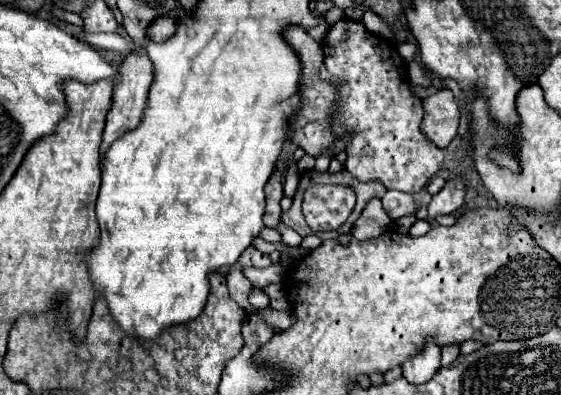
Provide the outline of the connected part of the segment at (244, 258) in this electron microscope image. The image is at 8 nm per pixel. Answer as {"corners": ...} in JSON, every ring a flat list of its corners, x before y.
{"corners":[[251,245,239,257,238,263,242,268,251,266,263,268,267,267,268,265,271,265,272,261,269,255,261,253,259,250,257,250]]}

